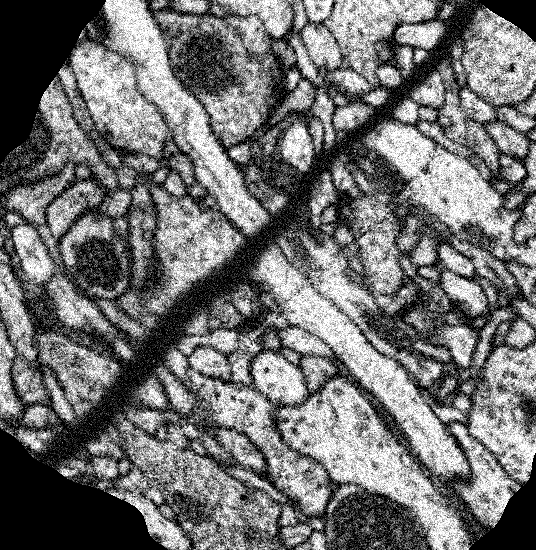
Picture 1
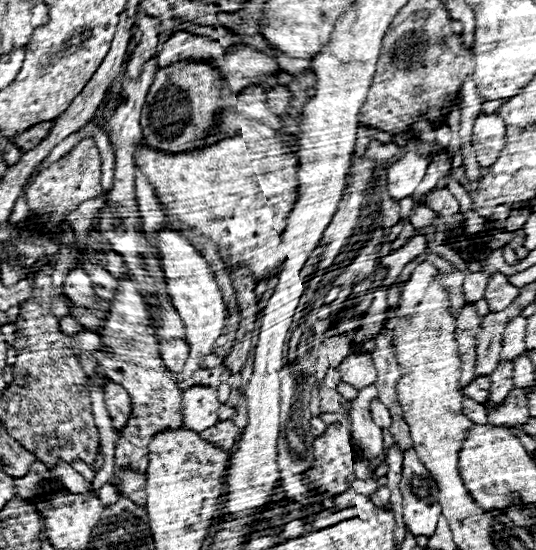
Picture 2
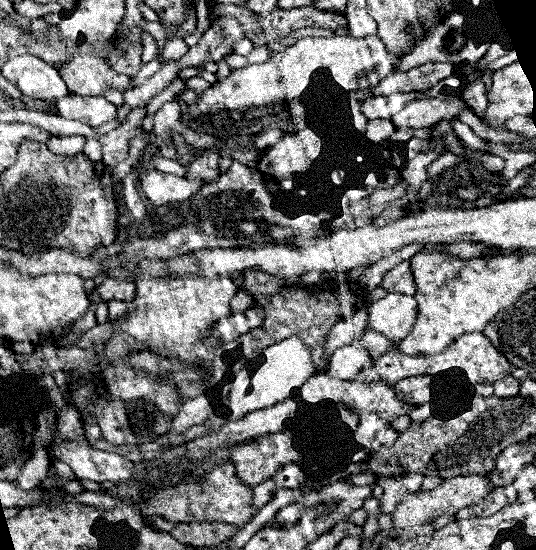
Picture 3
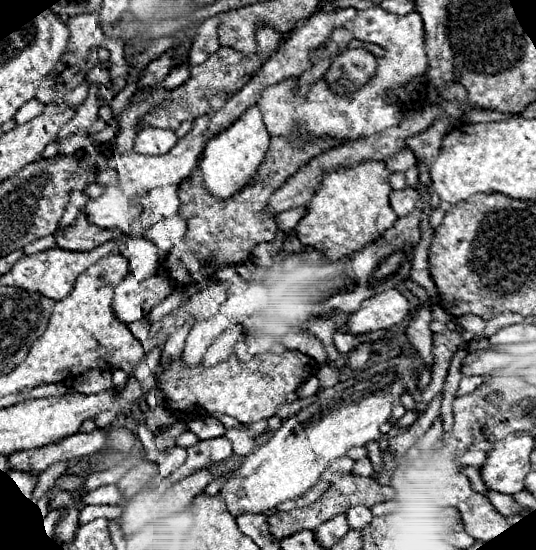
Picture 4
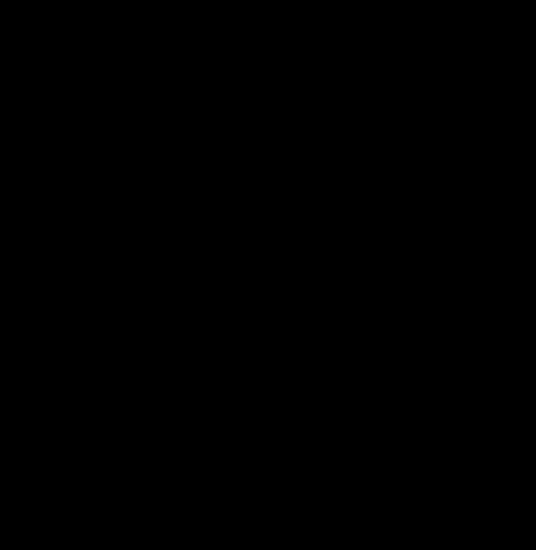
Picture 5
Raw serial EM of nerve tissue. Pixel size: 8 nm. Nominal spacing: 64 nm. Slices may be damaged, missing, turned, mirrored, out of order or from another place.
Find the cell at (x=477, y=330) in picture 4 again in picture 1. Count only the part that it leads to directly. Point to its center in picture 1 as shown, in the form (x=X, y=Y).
(x=292, y=75)

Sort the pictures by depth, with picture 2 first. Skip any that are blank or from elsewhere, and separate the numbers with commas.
2, 1, 3, 4

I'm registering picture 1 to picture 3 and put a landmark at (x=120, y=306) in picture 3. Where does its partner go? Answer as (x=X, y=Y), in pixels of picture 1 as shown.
(x=182, y=187)

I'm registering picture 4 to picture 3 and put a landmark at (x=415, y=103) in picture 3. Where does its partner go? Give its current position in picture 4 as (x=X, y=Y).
(x=180, y=466)

